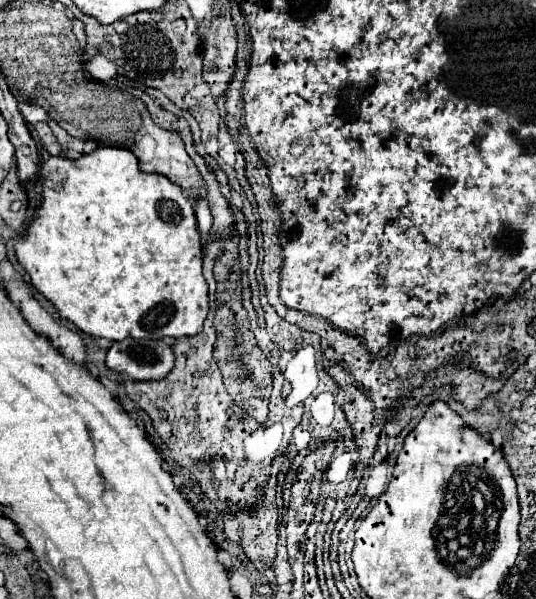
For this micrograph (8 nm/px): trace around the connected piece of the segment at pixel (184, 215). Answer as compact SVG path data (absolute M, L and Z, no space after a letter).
M98 147L96 151L82 155L80 159L64 159L64 157L50 157L44 161L44 169L40 169L40 177L44 181L44 193L40 211L34 217L32 225L26 231L26 237L18 241L16 245L16 257L20 265L26 269L26 273L32 279L32 285L50 299L60 317L72 321L80 331L92 335L92 337L106 337L112 341L122 341L126 337L134 339L164 339L164 337L190 337L198 335L202 331L202 325L208 315L208 285L202 275L202 243L198 233L198 221L194 215L192 201L184 195L182 187L166 179L164 175L156 173L144 173L138 167L138 159L132 151L122 147Z

